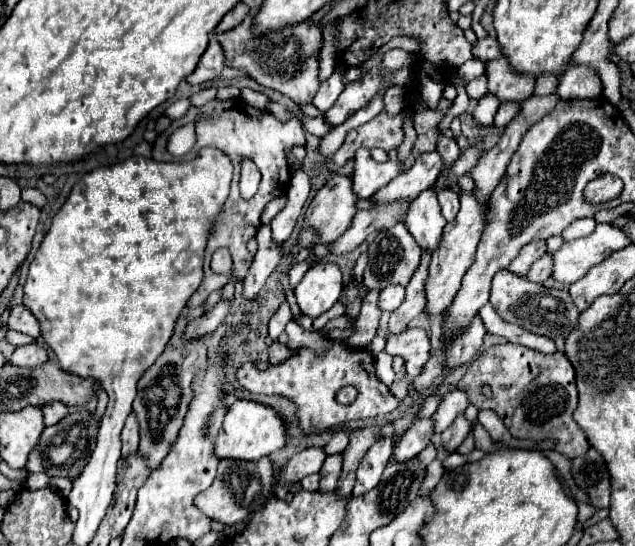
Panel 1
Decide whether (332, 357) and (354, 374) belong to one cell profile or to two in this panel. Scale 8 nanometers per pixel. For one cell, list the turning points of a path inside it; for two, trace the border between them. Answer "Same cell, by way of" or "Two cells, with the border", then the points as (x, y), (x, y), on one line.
Same cell, by way of (351, 372)

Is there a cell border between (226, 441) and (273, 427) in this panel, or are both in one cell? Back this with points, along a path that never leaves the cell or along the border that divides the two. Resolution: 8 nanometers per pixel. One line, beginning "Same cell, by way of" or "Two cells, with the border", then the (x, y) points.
Same cell, by way of (250, 436)

